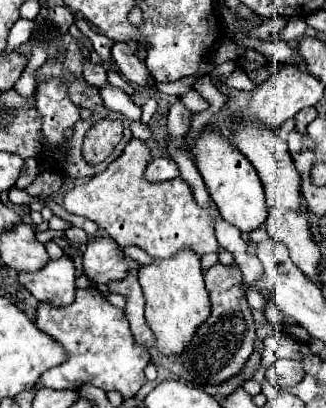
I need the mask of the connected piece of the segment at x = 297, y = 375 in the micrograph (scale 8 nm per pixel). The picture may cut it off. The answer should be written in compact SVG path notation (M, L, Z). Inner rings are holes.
M275 361L269 369L267 369L267 381L277 387L277 389L283 389L283 387L293 387L297 385L303 378L303 371L301 371L301 365L297 361Z

